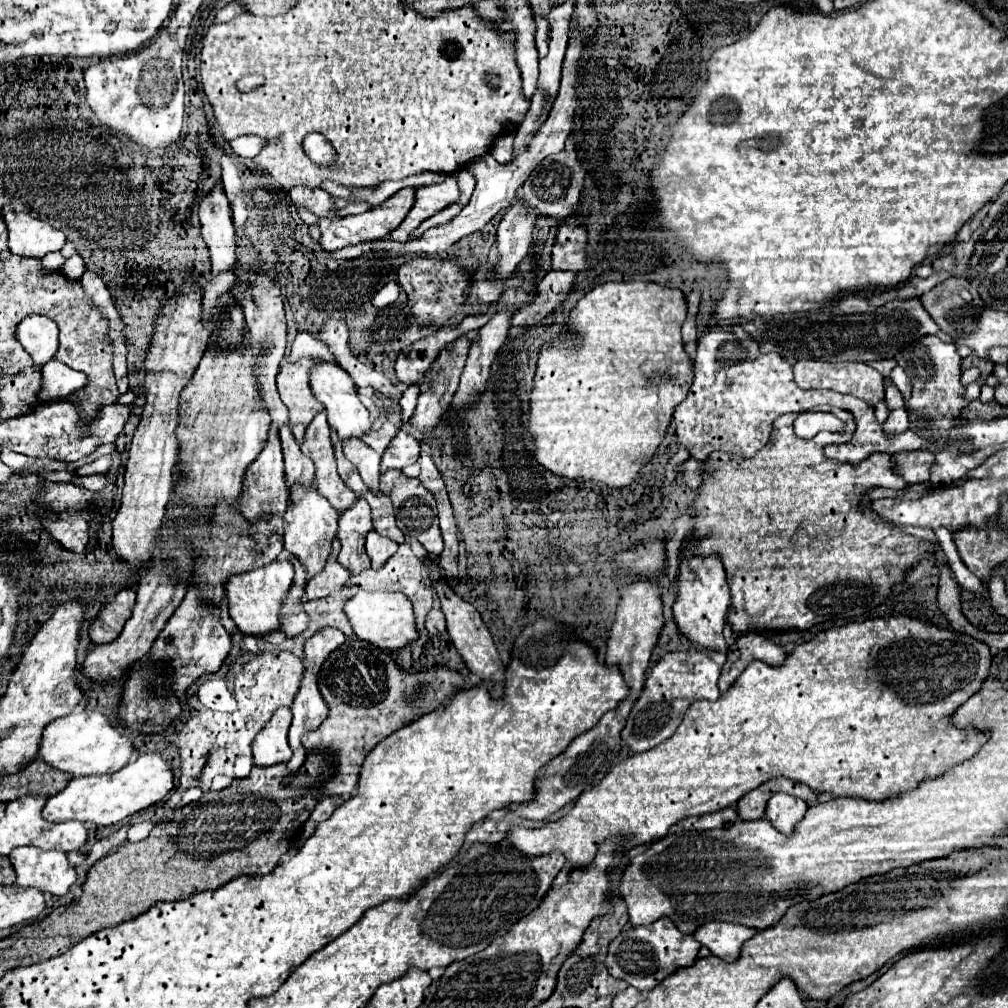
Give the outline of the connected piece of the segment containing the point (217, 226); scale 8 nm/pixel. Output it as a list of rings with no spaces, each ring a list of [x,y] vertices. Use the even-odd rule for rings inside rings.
[[[216,184],[214,190],[202,200],[198,208],[202,236],[210,250],[212,274],[228,272],[236,264],[236,232],[230,220],[228,198],[222,190],[222,184]]]

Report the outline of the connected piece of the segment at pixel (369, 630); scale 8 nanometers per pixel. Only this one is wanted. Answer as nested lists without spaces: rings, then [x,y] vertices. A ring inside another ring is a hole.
[[[360,590],[356,596],[352,596],[344,604],[344,614],[348,616],[352,630],[360,640],[370,642],[372,646],[378,646],[382,650],[396,650],[418,638],[418,632],[414,626],[412,604],[400,592],[364,592],[364,590]]]

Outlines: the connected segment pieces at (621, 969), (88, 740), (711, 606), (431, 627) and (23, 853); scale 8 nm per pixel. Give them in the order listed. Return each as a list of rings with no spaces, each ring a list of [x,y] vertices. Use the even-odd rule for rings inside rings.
[[[660,918],[650,926],[624,928],[622,934],[610,942],[606,966],[614,978],[626,980],[630,986],[642,992],[642,990],[652,990],[656,984],[660,984],[664,978],[674,974],[678,968],[692,966],[696,962],[698,950],[700,942],[696,942],[692,936],[682,934],[670,922],[670,918]]]
[[[80,706],[68,716],[50,722],[42,734],[42,744],[38,756],[50,766],[70,772],[74,776],[88,774],[112,774],[128,764],[134,752],[134,742],[114,726],[100,708]]]
[[[684,552],[678,580],[680,582],[678,582],[678,596],[674,604],[674,620],[680,628],[680,634],[704,650],[726,652],[728,648],[726,648],[722,630],[726,624],[726,612],[730,608],[730,588],[728,588],[720,558],[716,556],[696,558]]]
[[[434,606],[426,616],[426,630],[430,634],[440,634],[446,630],[446,618],[438,606]]]
[[[20,846],[12,850],[8,858],[16,870],[16,886],[32,886],[54,896],[64,896],[76,882],[76,870],[64,850]]]

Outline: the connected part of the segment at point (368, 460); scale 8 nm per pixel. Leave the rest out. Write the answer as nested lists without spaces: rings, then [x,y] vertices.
[[[362,440],[344,442],[344,456],[358,468],[362,480],[370,486],[370,490],[378,492],[380,482],[380,454],[366,446]]]

